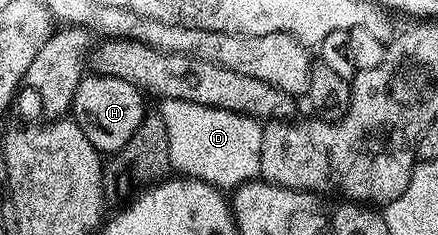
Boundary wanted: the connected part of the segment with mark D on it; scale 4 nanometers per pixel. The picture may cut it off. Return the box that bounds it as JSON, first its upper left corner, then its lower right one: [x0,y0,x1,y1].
[159,99,262,189]

